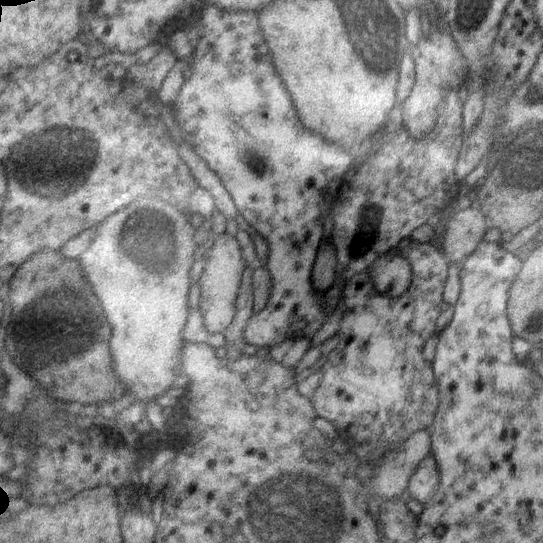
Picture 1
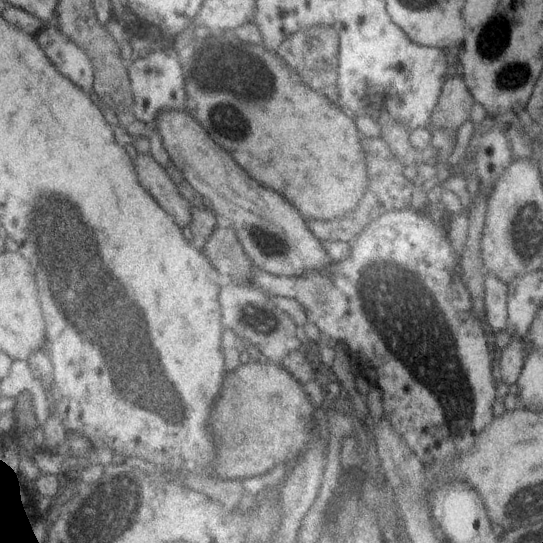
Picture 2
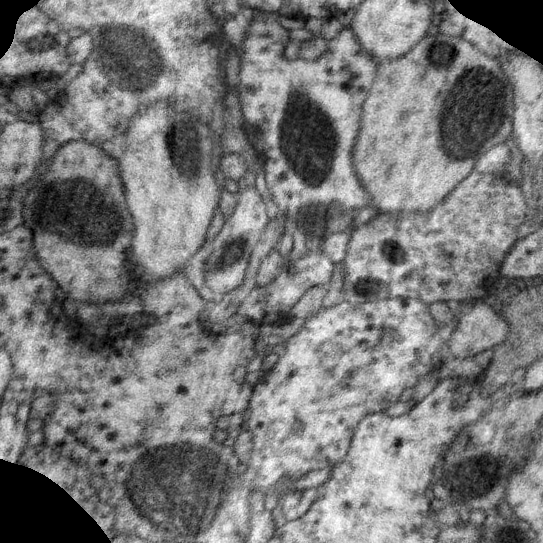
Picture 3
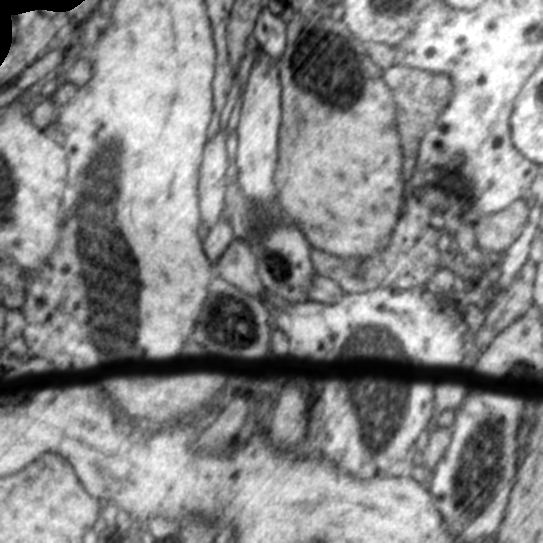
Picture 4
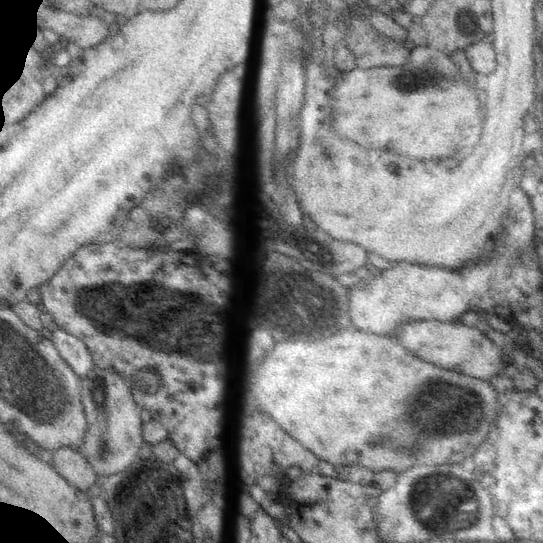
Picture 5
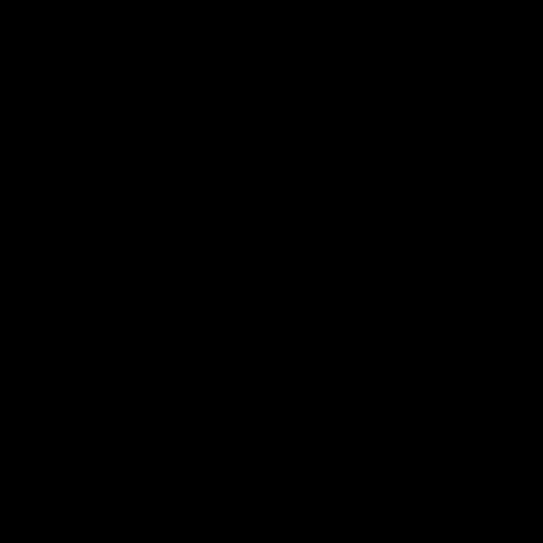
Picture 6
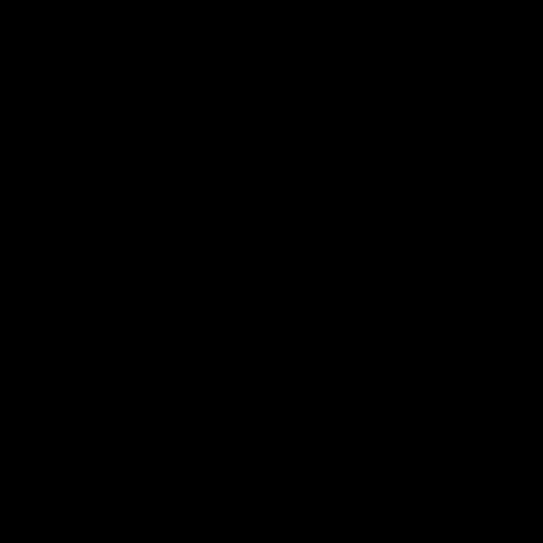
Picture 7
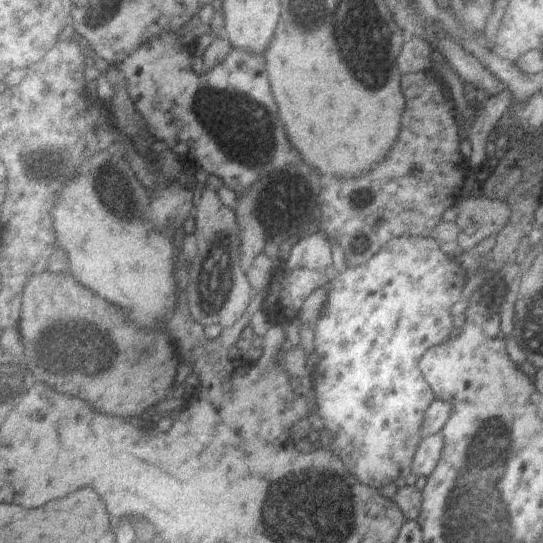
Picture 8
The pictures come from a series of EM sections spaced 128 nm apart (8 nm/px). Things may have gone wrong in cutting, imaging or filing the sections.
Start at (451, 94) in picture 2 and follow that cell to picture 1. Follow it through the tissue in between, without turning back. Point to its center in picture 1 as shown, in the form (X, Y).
(465, 228)

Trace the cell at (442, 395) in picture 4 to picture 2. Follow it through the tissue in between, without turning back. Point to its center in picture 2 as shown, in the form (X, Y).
(496, 304)

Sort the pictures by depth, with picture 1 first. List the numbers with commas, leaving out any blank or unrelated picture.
1, 3, 8, 5, 4, 2

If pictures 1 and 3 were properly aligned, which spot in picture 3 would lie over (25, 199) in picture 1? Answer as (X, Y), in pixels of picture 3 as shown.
(96, 80)

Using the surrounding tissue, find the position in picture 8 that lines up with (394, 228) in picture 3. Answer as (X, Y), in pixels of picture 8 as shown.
(361, 172)

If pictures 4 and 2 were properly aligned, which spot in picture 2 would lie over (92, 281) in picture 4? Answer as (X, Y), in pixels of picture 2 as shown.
(110, 339)

